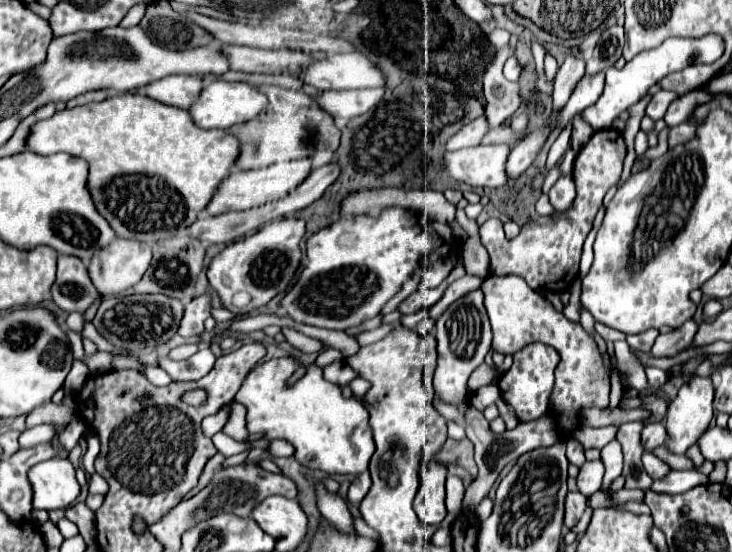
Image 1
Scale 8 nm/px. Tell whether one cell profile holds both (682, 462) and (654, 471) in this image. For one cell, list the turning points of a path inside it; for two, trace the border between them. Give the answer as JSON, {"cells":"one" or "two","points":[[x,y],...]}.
{"cells":"two","points":[[651,451],[654,456],[666,462],[672,470]]}

